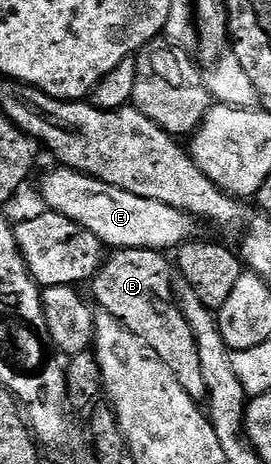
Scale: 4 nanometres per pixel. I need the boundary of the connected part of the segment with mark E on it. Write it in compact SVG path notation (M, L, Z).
M63 166L57 169L40 186L45 207L78 222L109 249L149 248L163 253L166 248L175 250L181 244L187 244L197 235L197 221L182 210L171 208L162 202L154 202L150 198L138 198L138 194L130 194L118 186L110 186L82 172Z

